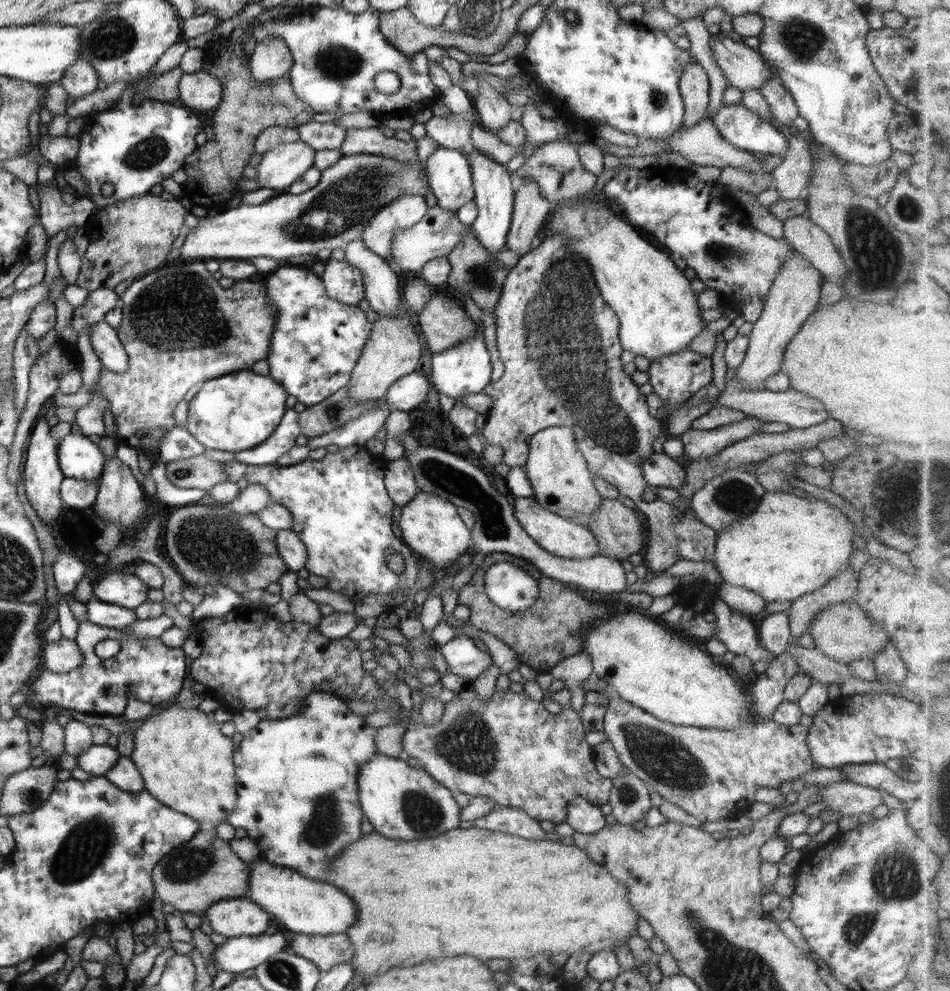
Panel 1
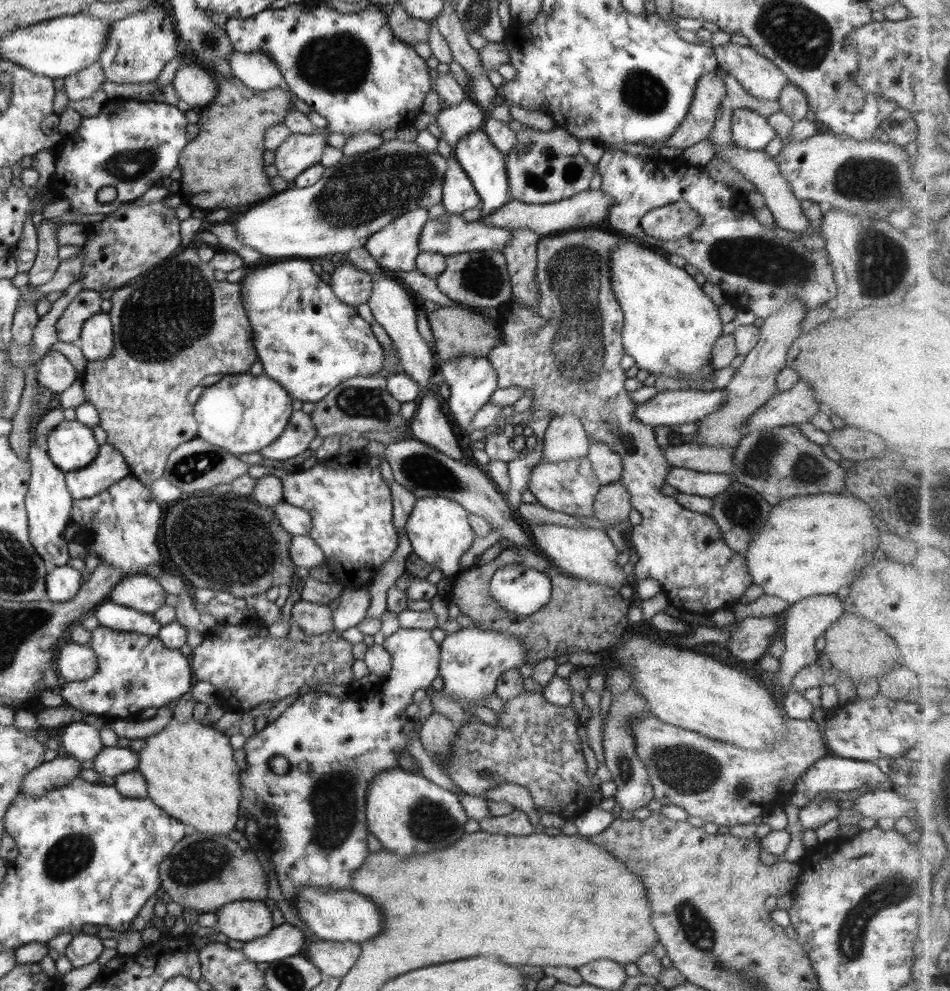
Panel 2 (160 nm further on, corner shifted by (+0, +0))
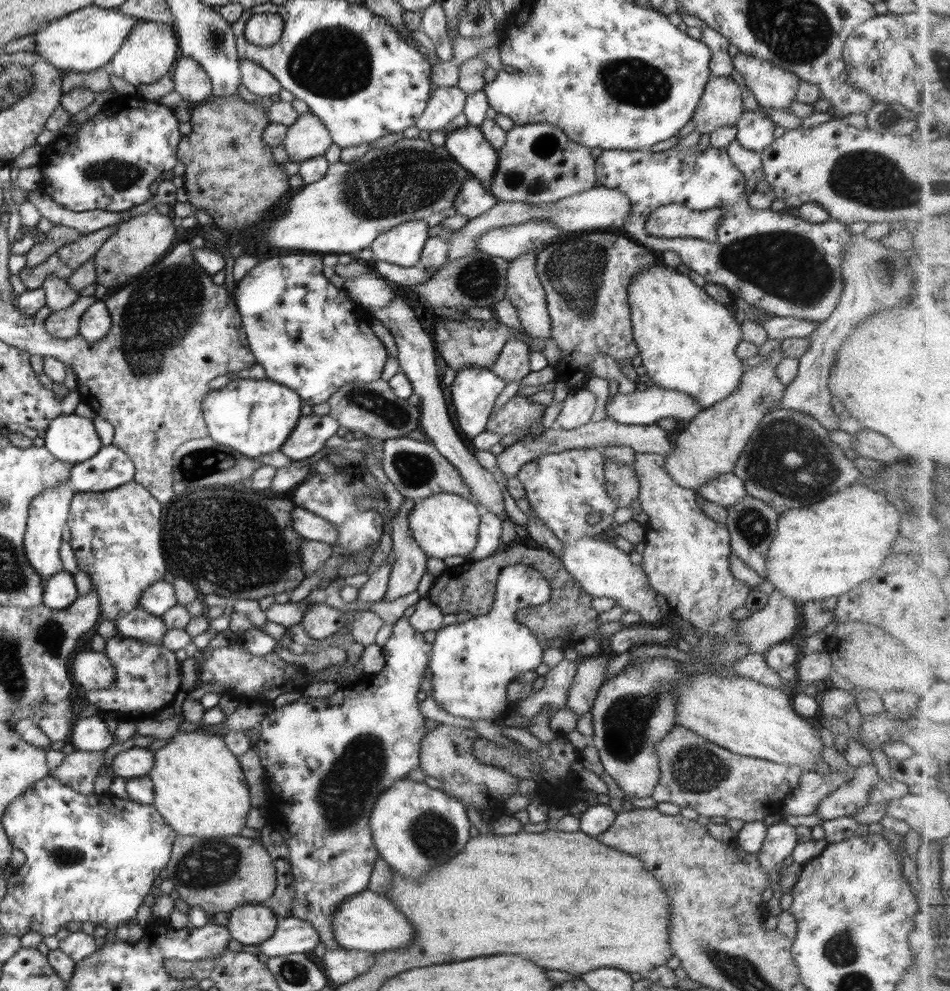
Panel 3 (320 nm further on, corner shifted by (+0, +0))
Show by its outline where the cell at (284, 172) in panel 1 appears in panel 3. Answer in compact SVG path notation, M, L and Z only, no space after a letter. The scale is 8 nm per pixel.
M311 111L298 116L294 125L289 127L283 143L288 162L296 164L323 156L332 144L330 132Z

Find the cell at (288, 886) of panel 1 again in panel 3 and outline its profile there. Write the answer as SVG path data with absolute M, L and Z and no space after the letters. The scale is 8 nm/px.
M366 889L349 896L333 916L336 942L341 948L360 950L366 953L391 952L409 948L414 940L414 928L401 910L386 896Z

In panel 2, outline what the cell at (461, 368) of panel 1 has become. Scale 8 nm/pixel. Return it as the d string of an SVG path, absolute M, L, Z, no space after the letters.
M464 356L442 361L437 367L448 384L450 397L448 400L448 410L454 422L458 426L469 430L473 424L473 418L477 412L489 402L490 397L498 388L496 369L487 357Z

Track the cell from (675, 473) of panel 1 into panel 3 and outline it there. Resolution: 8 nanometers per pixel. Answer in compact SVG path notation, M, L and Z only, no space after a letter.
M733 472L721 474L697 488L695 492L700 493L707 501L723 507L732 506L748 495L745 482Z

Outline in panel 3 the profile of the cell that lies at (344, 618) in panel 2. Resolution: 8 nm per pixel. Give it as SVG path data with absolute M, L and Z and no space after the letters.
M384 561L381 566L371 563L366 574L368 574L368 582L358 590L356 604L360 608L366 609L372 603L382 600L388 590L391 566L388 561Z

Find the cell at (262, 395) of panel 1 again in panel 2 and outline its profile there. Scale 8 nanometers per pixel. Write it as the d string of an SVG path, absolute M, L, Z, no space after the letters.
M250 373L225 375L216 384L206 387L199 399L193 404L195 419L198 421L198 436L206 442L220 446L230 454L258 453L272 444L284 432L292 413L292 397L283 386L268 376L252 376Z

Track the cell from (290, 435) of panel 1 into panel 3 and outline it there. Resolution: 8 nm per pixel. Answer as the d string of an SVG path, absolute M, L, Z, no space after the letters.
M302 415L290 433L289 439L282 445L281 451L289 456L293 461L303 461L305 458L314 456L316 452L320 452L325 447L326 440L332 438L334 434L338 433L340 423L336 422L335 418L328 415Z

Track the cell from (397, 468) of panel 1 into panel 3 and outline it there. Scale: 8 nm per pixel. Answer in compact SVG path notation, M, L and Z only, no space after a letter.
M405 498L396 518L392 518L392 548L394 564L391 566L388 590L384 601L396 600L416 592L427 571L427 554L417 545L408 526L407 514L417 500Z

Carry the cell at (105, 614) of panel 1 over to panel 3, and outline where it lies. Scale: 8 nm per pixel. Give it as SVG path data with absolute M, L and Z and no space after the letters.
M140 607L112 622L116 626L118 634L148 644L162 643L168 629L161 617L153 616Z

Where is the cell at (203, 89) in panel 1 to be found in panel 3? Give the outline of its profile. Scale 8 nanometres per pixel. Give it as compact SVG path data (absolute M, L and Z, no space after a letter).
M188 55L175 62L172 80L174 91L182 95L188 104L213 99L210 77L204 67Z

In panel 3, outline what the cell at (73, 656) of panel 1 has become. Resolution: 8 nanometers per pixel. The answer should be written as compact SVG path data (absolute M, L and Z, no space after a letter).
M84 650L74 657L73 673L81 690L108 688L115 681L112 661L106 654L94 650Z

